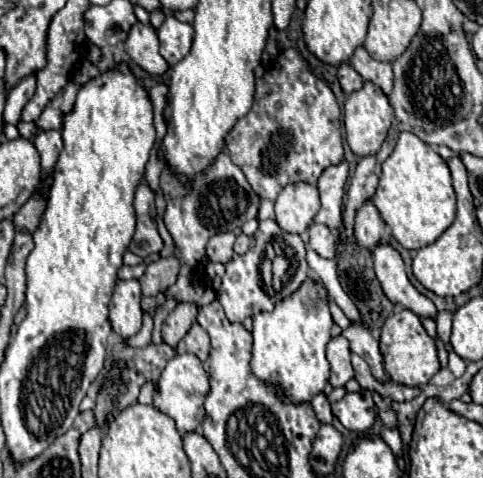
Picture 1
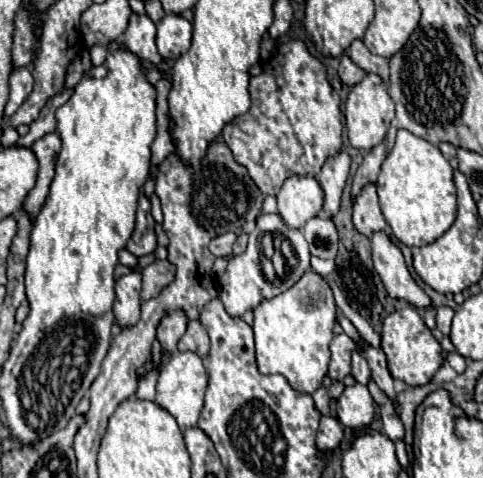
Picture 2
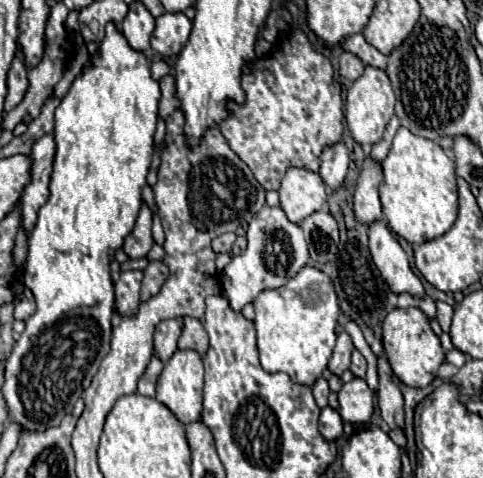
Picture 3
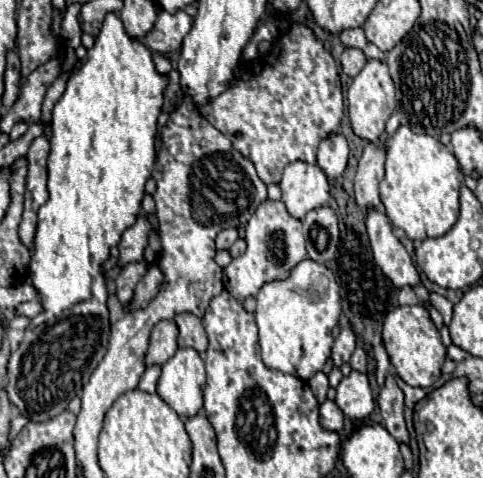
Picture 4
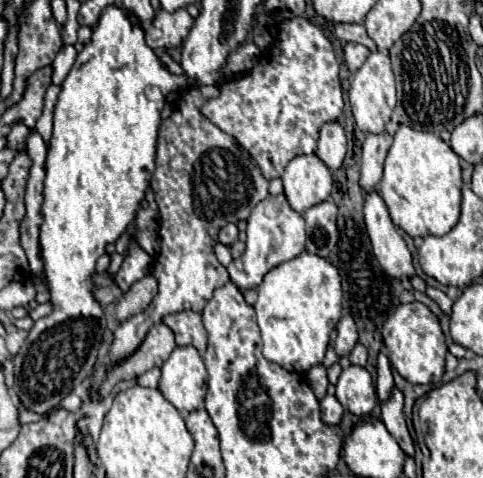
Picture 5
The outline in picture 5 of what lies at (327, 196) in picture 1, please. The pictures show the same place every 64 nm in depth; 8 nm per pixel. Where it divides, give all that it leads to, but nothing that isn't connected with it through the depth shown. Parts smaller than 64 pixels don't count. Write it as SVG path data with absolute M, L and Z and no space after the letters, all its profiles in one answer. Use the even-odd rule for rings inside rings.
M338 120L336 122L328 122L328 124L324 124L320 128L316 154L332 170L342 166L342 160L346 156L346 134L344 134L344 128L342 128L342 124Z

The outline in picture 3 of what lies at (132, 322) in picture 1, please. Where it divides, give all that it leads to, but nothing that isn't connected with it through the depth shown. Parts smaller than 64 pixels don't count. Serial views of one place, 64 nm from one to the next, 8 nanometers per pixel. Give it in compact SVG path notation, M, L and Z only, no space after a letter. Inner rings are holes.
M128 270L122 272L120 280L114 284L116 308L120 314L136 312L140 304L140 280L142 280L142 270Z

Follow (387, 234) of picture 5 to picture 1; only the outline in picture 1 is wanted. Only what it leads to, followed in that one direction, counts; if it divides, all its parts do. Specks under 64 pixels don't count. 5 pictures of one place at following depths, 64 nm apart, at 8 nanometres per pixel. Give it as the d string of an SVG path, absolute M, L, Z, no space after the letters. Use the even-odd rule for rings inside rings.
M382 242L374 248L374 270L384 288L384 294L392 300L402 304L404 308L416 312L418 316L436 318L436 306L430 298L420 294L406 276L406 268L398 250L390 244Z

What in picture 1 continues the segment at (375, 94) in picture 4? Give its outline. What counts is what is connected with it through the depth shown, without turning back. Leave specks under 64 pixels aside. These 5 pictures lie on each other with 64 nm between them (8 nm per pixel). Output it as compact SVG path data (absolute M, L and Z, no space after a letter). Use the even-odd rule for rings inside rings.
M364 82L360 90L354 90L346 104L344 104L344 128L346 128L346 140L352 152L362 158L368 154L376 154L388 134L390 122L392 122L394 110L388 102L388 96L374 84L374 82Z

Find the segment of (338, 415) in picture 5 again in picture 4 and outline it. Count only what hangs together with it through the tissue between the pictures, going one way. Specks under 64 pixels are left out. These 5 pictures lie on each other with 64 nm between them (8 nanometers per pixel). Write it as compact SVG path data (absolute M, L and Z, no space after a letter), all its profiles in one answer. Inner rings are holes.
M326 400L320 404L320 424L326 430L342 430L342 422L344 422L344 414L342 410L336 406L334 400Z

